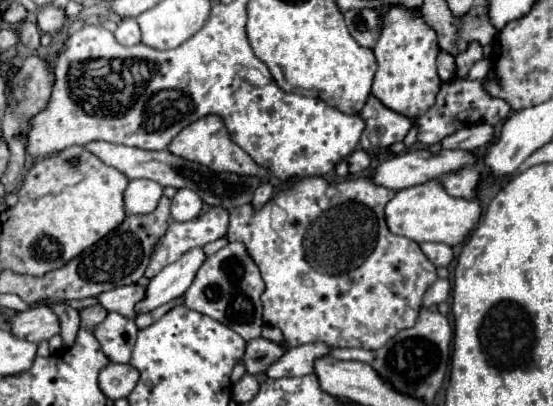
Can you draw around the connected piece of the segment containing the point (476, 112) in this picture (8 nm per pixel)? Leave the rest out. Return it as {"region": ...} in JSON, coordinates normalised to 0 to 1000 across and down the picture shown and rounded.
{"region":[[[852,103],[848,123],[823,143],[823,153],[826,153],[826,192],[819,202],[797,207],[797,217],[794,217],[794,227],[787,236],[787,256],[769,281],[750,291],[754,345],[761,355],[772,355],[772,360],[794,355],[805,335],[819,330],[823,320],[841,315],[841,310],[855,310],[855,305],[866,305],[866,300],[881,300],[881,305],[895,310],[895,305],[910,300],[924,281],[924,266],[920,266],[920,256],[913,246],[892,241],[877,222],[881,202],[895,202],[899,197],[899,182],[895,182],[892,167],[881,177],[881,187],[873,197],[841,197],[844,172],[870,143],[873,143],[873,118],[863,103]]]}

